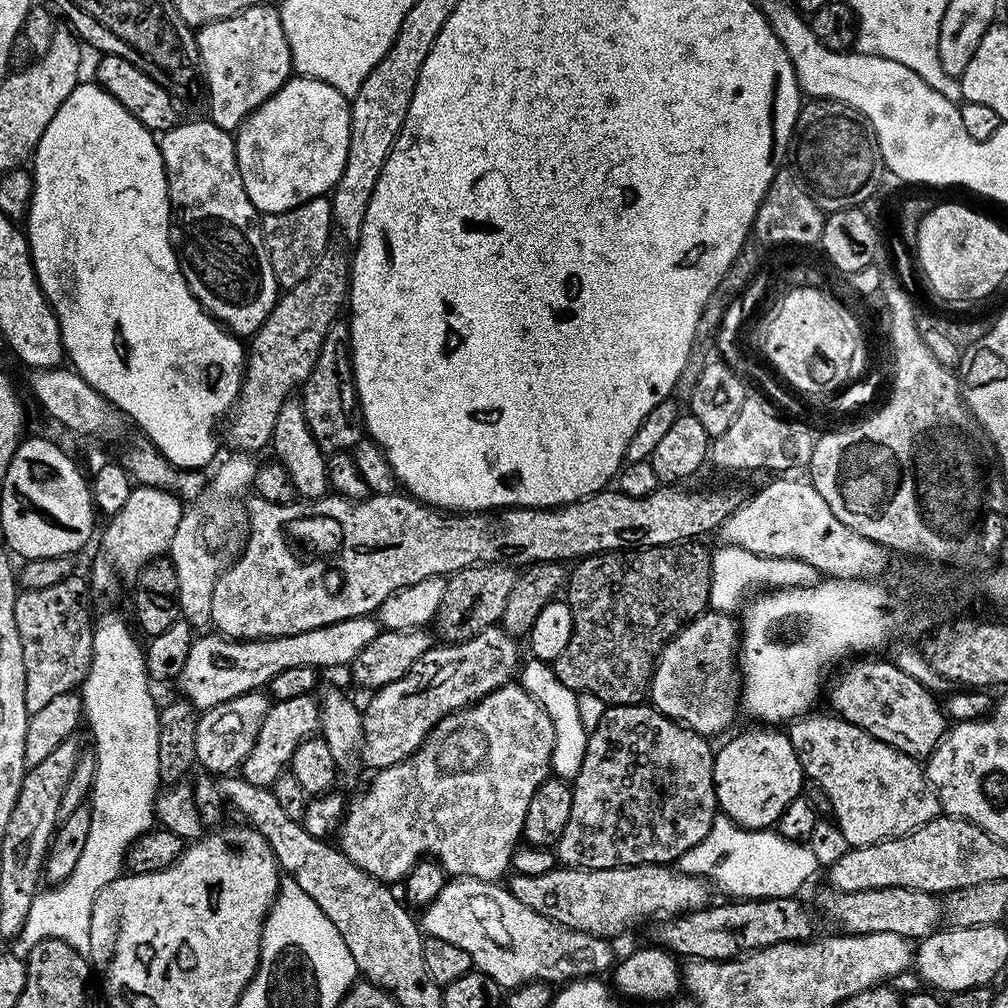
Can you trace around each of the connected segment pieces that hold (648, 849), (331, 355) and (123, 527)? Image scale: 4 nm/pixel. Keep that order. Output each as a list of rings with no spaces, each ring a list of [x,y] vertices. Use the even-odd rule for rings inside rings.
[[[651,703],[617,704],[603,709],[605,720],[588,736],[588,745],[584,748],[584,757],[580,760],[580,769],[576,772],[576,780],[571,781],[572,805],[570,806],[570,819],[566,822],[566,830],[562,830],[560,841],[554,845],[554,851],[561,865],[569,868],[625,868],[631,864],[667,864],[679,861],[682,854],[686,854],[706,834],[710,834],[710,826],[716,821],[718,805],[716,791],[714,790],[714,774],[712,767],[716,761],[714,748],[709,737],[700,736],[690,730],[685,724],[663,716]]]
[[[347,323],[332,324],[326,334],[326,343],[320,347],[320,353],[316,356],[314,370],[310,370],[308,379],[302,385],[306,422],[310,426],[310,434],[314,434],[325,454],[350,450],[366,436],[364,415],[356,393],[356,375],[352,372],[349,340],[350,328]]]
[[[144,485],[133,487],[129,500],[107,521],[100,550],[92,560],[88,581],[93,595],[102,600],[116,599],[126,582],[135,583],[150,561],[163,557],[169,551],[183,509],[183,501],[172,492]]]

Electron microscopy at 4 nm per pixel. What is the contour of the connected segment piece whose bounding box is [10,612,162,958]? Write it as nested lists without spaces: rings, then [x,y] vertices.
[[[108,612],[97,619],[92,633],[92,661],[88,677],[82,685],[82,712],[86,724],[92,727],[96,735],[96,773],[94,774],[88,805],[91,810],[89,835],[82,849],[82,858],[78,858],[70,877],[60,885],[45,887],[33,896],[26,922],[20,928],[10,950],[16,956],[27,957],[28,952],[44,940],[60,940],[72,946],[79,953],[90,954],[90,914],[96,896],[110,882],[114,882],[125,871],[129,846],[143,832],[149,831],[154,824],[154,805],[161,787],[158,770],[158,738],[160,714],[158,703],[152,697],[153,685],[148,679],[144,648],[136,645],[128,624],[120,616]]]

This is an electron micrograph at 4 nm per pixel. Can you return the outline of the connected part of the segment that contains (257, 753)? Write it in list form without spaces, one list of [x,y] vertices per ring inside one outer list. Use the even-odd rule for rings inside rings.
[[[311,695],[286,698],[275,701],[269,707],[262,722],[262,730],[258,730],[254,750],[250,750],[242,765],[242,775],[246,782],[254,782],[254,786],[271,788],[278,777],[285,775],[286,769],[291,765],[294,750],[298,750],[303,740],[308,740],[320,732],[320,704],[312,699]]]

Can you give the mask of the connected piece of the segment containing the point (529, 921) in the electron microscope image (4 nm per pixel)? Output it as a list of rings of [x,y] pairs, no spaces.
[[[473,876],[449,879],[434,902],[423,909],[424,917],[419,917],[418,923],[425,937],[442,938],[445,942],[454,942],[454,946],[462,946],[462,950],[470,954],[473,965],[494,978],[494,982],[498,982],[504,990],[528,984],[532,980],[543,980],[545,984],[560,986],[565,982],[607,973],[613,967],[612,948],[608,945],[611,943],[607,939],[564,928],[558,922],[530,910],[530,906],[522,906],[522,902],[514,898],[511,887],[504,885],[503,888],[502,885],[500,882],[479,880]]]

